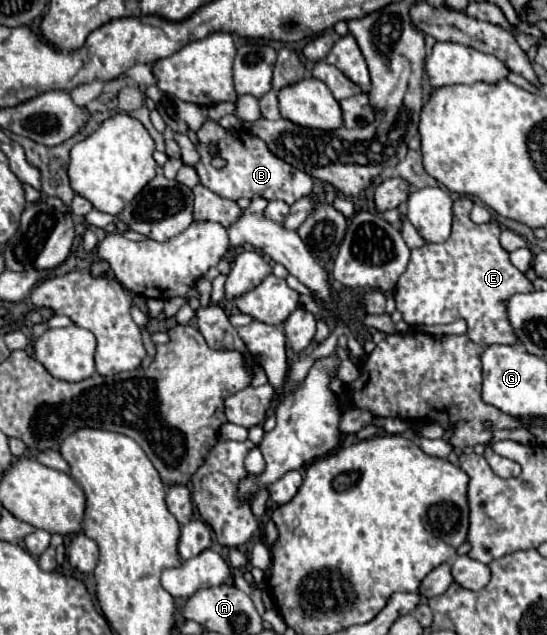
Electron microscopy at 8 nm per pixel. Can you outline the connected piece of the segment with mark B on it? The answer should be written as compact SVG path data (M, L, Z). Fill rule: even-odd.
M206 120L202 124L202 128L196 132L196 136L198 136L196 150L200 154L200 162L194 166L194 170L198 172L200 184L222 198L238 200L238 198L262 196L266 200L284 200L286 204L294 204L296 200L308 196L312 190L312 178L306 172L302 172L302 170L290 166L288 162L280 160L278 156L274 156L268 150L266 142L248 130L238 130L232 136L218 122ZM214 156L222 158L226 162L226 166L214 168L212 166Z

